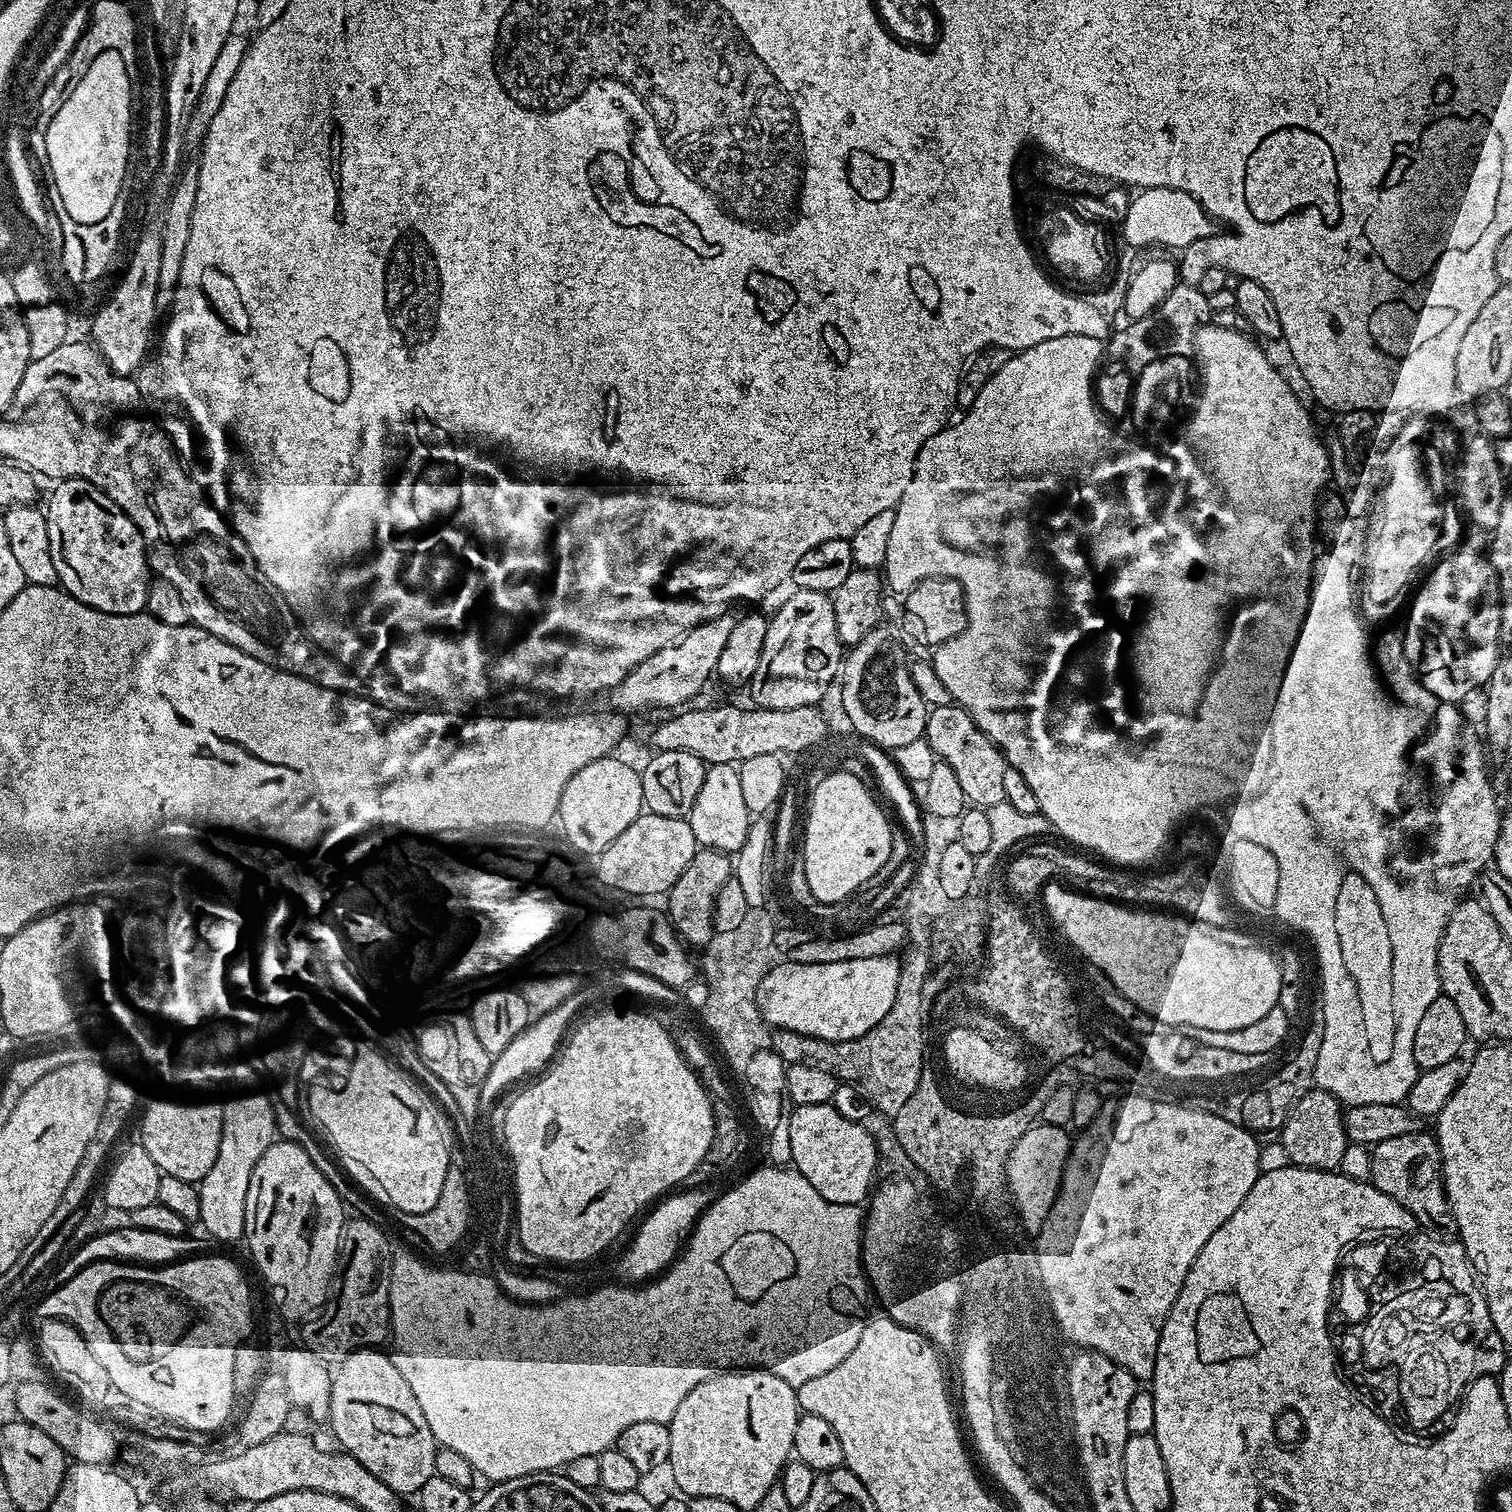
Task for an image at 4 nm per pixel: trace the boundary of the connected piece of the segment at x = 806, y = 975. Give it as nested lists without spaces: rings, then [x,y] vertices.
[[[895,955],[860,958],[850,962],[830,962],[829,964],[796,964],[785,959],[782,966],[769,970],[757,988],[756,1002],[762,1019],[773,1029],[780,1027],[809,1034],[814,1038],[840,1043],[854,1039],[859,1033],[866,1033],[876,1026],[881,1018],[894,1005],[898,975],[898,960]]]

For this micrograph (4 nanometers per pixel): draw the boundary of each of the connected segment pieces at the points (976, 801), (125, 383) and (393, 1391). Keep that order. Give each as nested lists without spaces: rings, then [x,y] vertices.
[[[947,704],[932,708],[928,713],[928,721],[924,727],[923,739],[930,742],[937,760],[944,760],[950,770],[954,770],[958,783],[969,805],[985,810],[1005,801],[1006,791],[1002,778],[1005,777],[1007,763],[999,746],[990,742],[982,730],[957,704]]]
[[[69,338],[64,341],[62,346],[57,346],[51,354],[32,360],[28,364],[26,374],[14,394],[11,407],[13,409],[28,408],[24,410],[32,410],[41,403],[39,400],[43,396],[52,396],[48,398],[63,398],[84,418],[104,416],[107,412],[135,413],[132,411],[140,404],[139,379],[119,376],[104,361],[104,356],[101,354],[99,347],[87,339],[85,340]]]
[[[376,1346],[360,1348],[339,1361],[340,1369],[335,1369],[332,1378],[327,1421],[332,1424],[335,1443],[358,1458],[374,1478],[386,1482],[395,1492],[416,1494],[436,1475],[438,1445],[410,1382],[402,1378],[391,1355],[380,1351],[384,1350]]]

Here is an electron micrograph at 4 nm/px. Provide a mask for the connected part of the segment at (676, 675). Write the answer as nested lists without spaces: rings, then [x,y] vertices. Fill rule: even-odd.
[[[732,614],[714,618],[709,624],[690,630],[675,644],[658,650],[658,654],[650,654],[646,662],[638,662],[638,666],[634,666],[634,670],[630,670],[626,678],[618,682],[618,686],[608,689],[607,707],[621,714],[633,714],[632,712],[644,712],[647,708],[676,710],[692,702],[687,700],[694,699],[707,686],[708,679],[713,679],[718,658],[730,638],[730,630],[734,630],[736,621],[737,617]]]

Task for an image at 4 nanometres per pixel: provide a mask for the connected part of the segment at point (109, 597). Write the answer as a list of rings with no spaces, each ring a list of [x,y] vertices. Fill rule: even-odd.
[[[78,479],[61,480],[53,488],[56,489],[53,490],[52,497],[49,498],[48,504],[46,503],[46,515],[48,518],[48,529],[50,530],[50,554],[54,558],[54,566],[58,570],[58,578],[60,579],[59,587],[69,592],[78,602],[82,602],[94,610],[103,612],[105,616],[133,616],[139,612],[144,612],[148,607],[150,569],[148,567],[148,550],[142,538],[142,534],[138,530],[138,526],[134,526],[132,519],[127,516],[107,494],[102,490],[98,490],[98,486],[94,486],[90,482]]]

